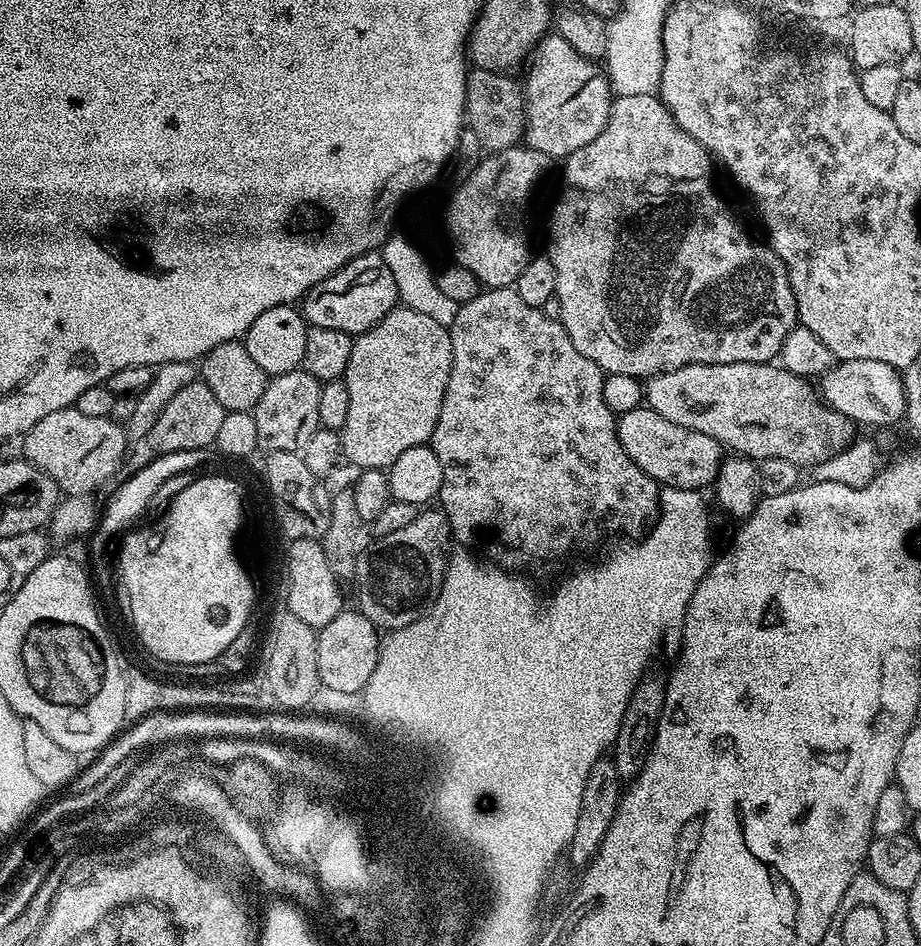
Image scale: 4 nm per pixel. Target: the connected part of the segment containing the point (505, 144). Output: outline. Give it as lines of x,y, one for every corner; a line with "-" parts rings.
473,67
468,74
468,85
464,91
466,124
489,153
517,147
525,139
526,97
521,85
515,84
512,78
502,72
477,67

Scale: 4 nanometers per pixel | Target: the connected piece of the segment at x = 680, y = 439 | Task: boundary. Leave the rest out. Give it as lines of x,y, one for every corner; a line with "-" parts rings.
641,406
619,416
616,433
622,442
622,450
634,458
634,466
641,468
664,488
704,490
720,475
722,445
717,440
686,426
674,426
674,422
662,418
662,414
650,407

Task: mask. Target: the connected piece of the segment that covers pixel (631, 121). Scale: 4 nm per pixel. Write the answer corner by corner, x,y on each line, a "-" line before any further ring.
630,94
629,96
616,96
612,101
612,109
606,118
606,126
602,126
602,134
598,134
598,138
594,138
594,142
586,142
586,146
582,146
578,150
574,150
563,161
564,164
564,185
560,188
560,197
552,204
552,217
548,220
548,248
546,254
554,262
554,270
558,274
558,286
556,287
555,303
560,304
560,312
558,311
558,319
563,324
566,334
570,334
570,342
574,342
574,346
578,346
581,354
586,354
586,358
590,358
590,362
594,362
600,367
605,374
630,374
631,376
639,376
647,378
649,376
657,376
660,372
669,372
670,370
678,370
682,366
690,366
691,364
725,364
726,362
754,362
755,364
767,364
775,361
778,356
778,333
781,337
790,334
792,328
797,327
798,317
796,315
796,299
794,298
794,290
790,286
790,278
786,266
780,261
780,257
768,247
767,243
755,240
746,229
740,225
740,220
734,213
728,209
728,204
722,197
716,193
716,184
712,181
712,168
714,169
714,161
709,156
706,149
698,143
693,136
686,134
686,130
682,130
678,126
676,119
670,114
670,110
656,94

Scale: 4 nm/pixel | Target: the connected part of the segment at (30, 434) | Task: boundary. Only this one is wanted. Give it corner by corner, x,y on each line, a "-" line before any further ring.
75,407
46,414
30,431
23,433
23,459
41,468
68,496
87,497
120,468
130,437
123,423
111,418
89,418

